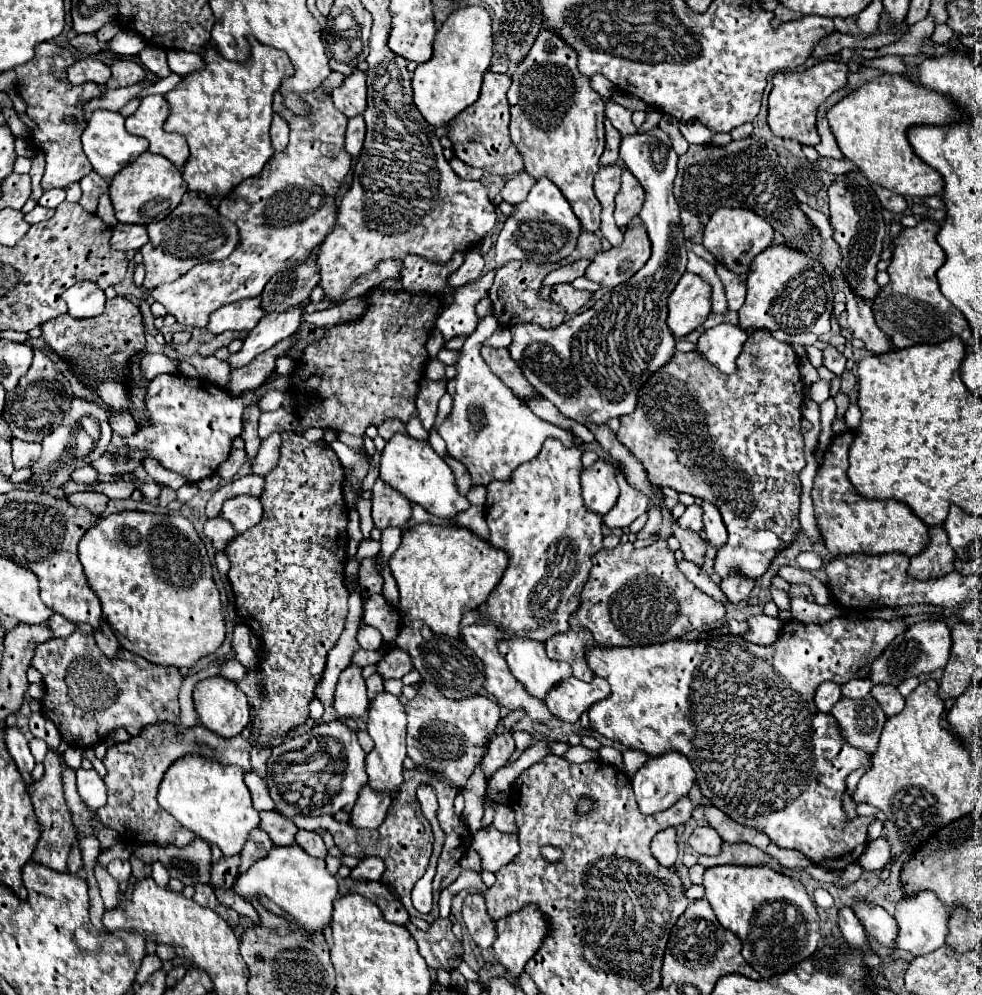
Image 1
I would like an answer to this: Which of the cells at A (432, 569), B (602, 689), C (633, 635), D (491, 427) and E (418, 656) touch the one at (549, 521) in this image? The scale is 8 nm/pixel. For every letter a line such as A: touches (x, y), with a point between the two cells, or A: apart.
A: touches (502, 575)
B: touches (548, 709)
C: touches (582, 588)
D: touches (530, 459)
E: touches (478, 658)

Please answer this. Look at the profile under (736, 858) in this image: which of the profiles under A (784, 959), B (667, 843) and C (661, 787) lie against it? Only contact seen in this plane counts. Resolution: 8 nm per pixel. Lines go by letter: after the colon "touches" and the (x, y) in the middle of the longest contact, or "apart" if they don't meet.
A: touches (746, 865)
B: apart
C: apart

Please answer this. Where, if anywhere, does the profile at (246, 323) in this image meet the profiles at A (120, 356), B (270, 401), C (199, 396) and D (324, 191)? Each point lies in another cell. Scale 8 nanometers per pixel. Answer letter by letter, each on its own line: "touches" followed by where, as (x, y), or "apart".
A: apart
B: apart
C: apart
D: touches (227, 304)

